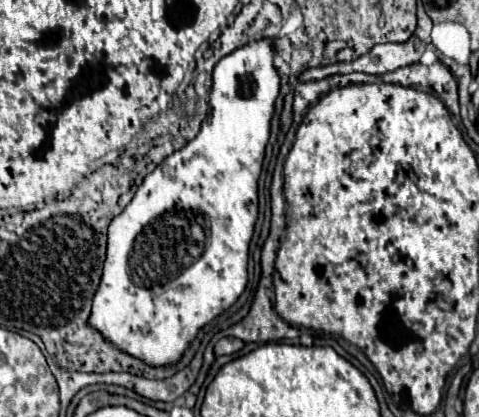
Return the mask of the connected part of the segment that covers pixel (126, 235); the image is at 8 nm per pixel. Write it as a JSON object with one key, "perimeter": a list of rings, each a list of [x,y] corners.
{"perimeter":[[[257,39],[217,61],[213,67],[209,113],[201,123],[199,135],[183,149],[165,157],[109,225],[107,259],[89,323],[121,351],[149,365],[179,361],[197,331],[227,311],[247,287],[249,241],[257,219],[257,181],[269,141],[275,99],[281,89],[281,79],[273,65],[275,57],[273,39]]]}

